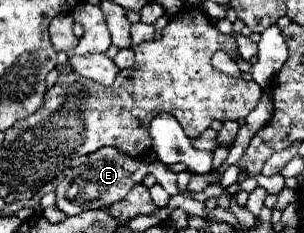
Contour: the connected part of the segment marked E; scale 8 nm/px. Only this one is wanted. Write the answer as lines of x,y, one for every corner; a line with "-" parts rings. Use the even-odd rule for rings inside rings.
107,146
107,148
99,148
97,152
89,154
87,164
73,168
63,182
59,182
57,186
57,202
55,206
65,212
67,216
77,216
79,212
85,210
95,210
95,208
107,208
113,202
123,200
123,196
127,196
127,192
139,184
147,174
153,174
157,178
159,184
163,184
163,188
167,190
169,196
175,196
179,192
177,188
177,174
169,172
159,160
151,162
151,164
143,164
141,160
133,158
133,156
125,156
123,152

